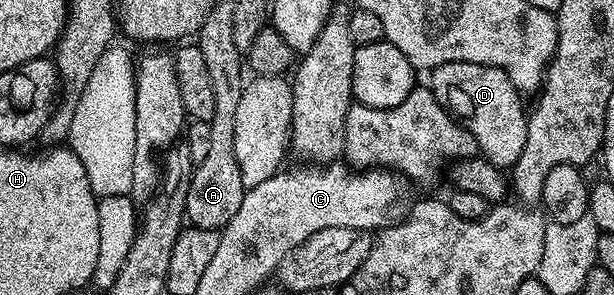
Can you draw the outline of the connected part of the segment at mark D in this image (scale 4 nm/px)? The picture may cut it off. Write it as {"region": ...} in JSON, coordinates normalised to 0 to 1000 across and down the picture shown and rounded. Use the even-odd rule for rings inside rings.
{"region":[[[728,207],[702,237],[700,261],[704,319],[772,458],[787,536],[809,566],[839,559],[850,498],[857,498],[860,383],[847,346],[850,319],[831,281],[824,241],[785,214]]]}

